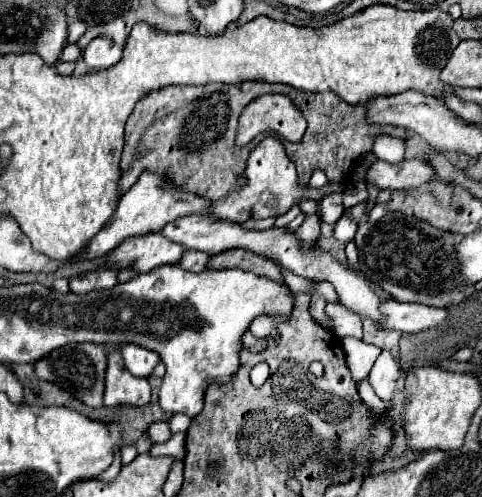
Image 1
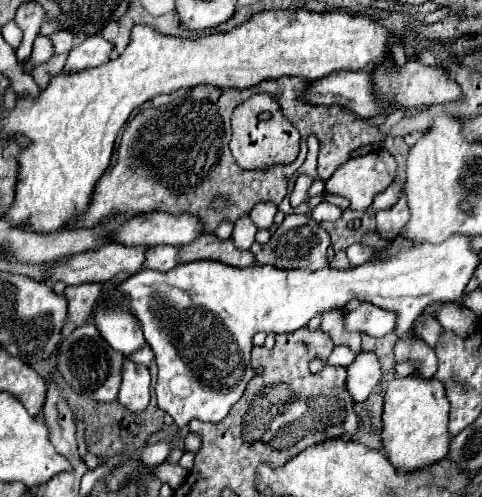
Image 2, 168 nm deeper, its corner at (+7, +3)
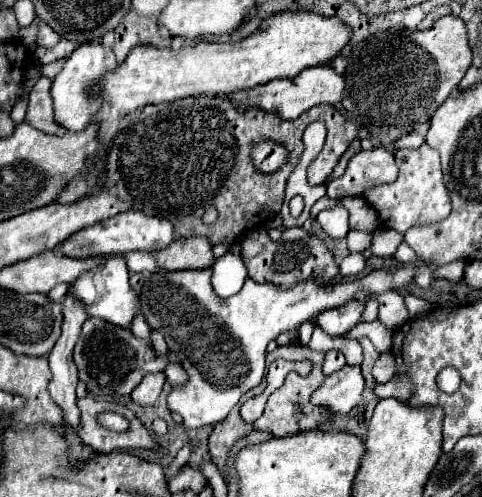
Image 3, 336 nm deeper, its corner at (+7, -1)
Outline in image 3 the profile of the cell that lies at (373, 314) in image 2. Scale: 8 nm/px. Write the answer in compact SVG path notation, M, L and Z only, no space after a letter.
M348 301L344 309L330 309L328 313L320 313L314 323L320 325L328 335L342 337L362 321L362 311L364 305L360 301Z

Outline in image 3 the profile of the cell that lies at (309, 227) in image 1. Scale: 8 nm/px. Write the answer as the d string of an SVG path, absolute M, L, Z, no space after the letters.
M264 227L252 229L244 239L242 239L242 261L248 269L248 277L254 281L272 281L274 285L294 285L296 281L304 281L304 277L336 277L338 275L338 265L334 261L332 251L320 241L316 235L304 231L302 227L290 227L282 233L282 239L270 241L268 233Z

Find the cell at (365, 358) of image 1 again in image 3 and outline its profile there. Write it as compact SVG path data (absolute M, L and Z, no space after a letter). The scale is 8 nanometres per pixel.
M330 351L330 353L326 355L326 361L324 361L324 373L326 373L326 375L332 375L332 373L340 371L344 365L346 365L344 355L338 353L338 351Z

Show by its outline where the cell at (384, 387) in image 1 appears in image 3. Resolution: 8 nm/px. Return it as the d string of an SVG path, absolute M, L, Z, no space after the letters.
M346 365L334 375L328 375L324 385L312 395L314 405L326 405L334 413L348 413L356 407L364 393L364 377L358 365Z

